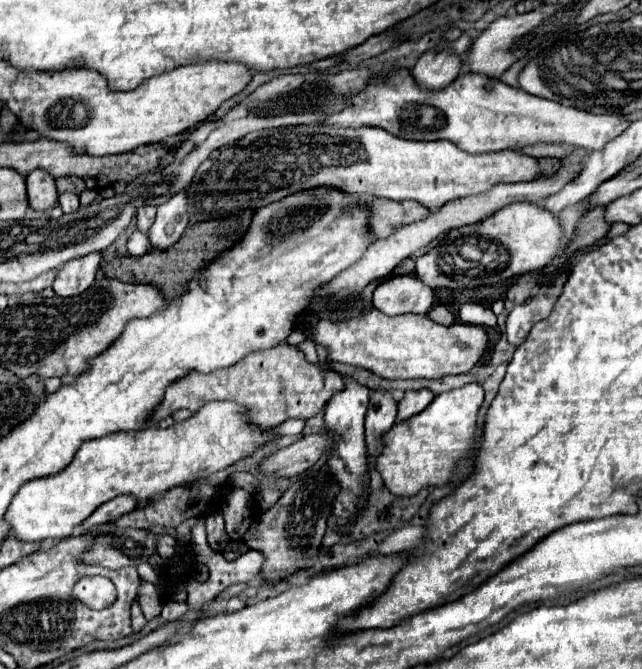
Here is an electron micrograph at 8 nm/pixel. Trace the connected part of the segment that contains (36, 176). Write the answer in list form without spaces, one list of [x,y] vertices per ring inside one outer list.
[[[34,170],[26,176],[26,192],[28,192],[28,206],[38,212],[52,210],[56,206],[58,194],[54,186],[54,178],[48,176],[44,170]]]

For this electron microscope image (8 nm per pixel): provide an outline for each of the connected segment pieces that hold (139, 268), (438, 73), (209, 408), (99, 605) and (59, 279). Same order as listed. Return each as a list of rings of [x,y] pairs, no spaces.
[[[246,210],[240,216],[230,216],[224,220],[210,220],[210,222],[202,222],[202,224],[190,224],[186,228],[186,232],[182,234],[182,238],[170,246],[168,250],[148,250],[142,258],[114,258],[112,262],[104,264],[102,270],[106,276],[110,278],[118,278],[124,282],[146,282],[146,284],[154,284],[158,288],[162,288],[162,292],[168,294],[168,298],[180,298],[184,296],[184,292],[188,292],[188,284],[190,280],[202,270],[206,268],[212,260],[216,260],[218,256],[222,256],[224,252],[228,252],[228,248],[232,248],[234,244],[238,244],[244,234],[248,232],[250,224],[252,224],[252,216],[254,210]]]
[[[424,52],[416,66],[412,68],[412,76],[422,90],[438,92],[446,88],[460,74],[460,58],[450,52]]]
[[[208,402],[190,418],[174,422],[170,428],[152,426],[86,440],[64,472],[30,480],[18,490],[4,514],[10,524],[10,536],[22,542],[68,538],[98,506],[120,494],[150,500],[174,486],[192,484],[198,478],[224,470],[250,456],[262,444],[260,428],[248,424],[242,408],[234,402]]]
[[[84,576],[74,584],[74,596],[92,610],[102,610],[116,602],[116,588],[100,576]]]
[[[100,252],[86,254],[76,260],[68,260],[56,274],[54,292],[58,296],[76,296],[82,294],[94,282],[96,270],[100,264]]]

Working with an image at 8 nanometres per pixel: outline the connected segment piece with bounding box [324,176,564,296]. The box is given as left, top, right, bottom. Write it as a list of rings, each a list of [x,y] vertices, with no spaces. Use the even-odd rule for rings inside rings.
[[[540,176],[540,178],[534,178],[530,182],[516,182],[516,184],[496,184],[492,186],[486,194],[476,194],[476,196],[468,196],[468,198],[460,198],[460,200],[454,200],[450,204],[444,204],[444,208],[438,208],[436,212],[430,212],[428,218],[424,220],[418,220],[414,224],[408,224],[408,226],[402,226],[400,230],[396,230],[394,234],[390,234],[388,238],[384,240],[374,240],[366,252],[362,254],[360,260],[356,260],[352,266],[348,266],[346,270],[342,270],[336,278],[332,278],[330,282],[324,284],[324,290],[328,296],[336,296],[338,292],[346,290],[350,294],[360,294],[370,282],[374,280],[380,280],[384,276],[388,276],[402,260],[406,260],[410,254],[414,254],[416,250],[428,246],[434,238],[438,238],[440,234],[446,234],[450,232],[452,228],[460,228],[460,226],[466,226],[466,224],[476,224],[492,214],[496,214],[498,210],[506,208],[508,204],[512,202],[542,202],[544,198],[556,194],[560,188],[564,186],[562,180],[556,180],[554,176]]]

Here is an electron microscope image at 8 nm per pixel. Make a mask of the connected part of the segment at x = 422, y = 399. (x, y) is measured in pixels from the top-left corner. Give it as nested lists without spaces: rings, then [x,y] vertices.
[[[418,390],[418,392],[406,392],[404,398],[398,402],[398,416],[396,422],[404,422],[416,414],[420,414],[430,402],[434,400],[434,394],[430,390]]]

